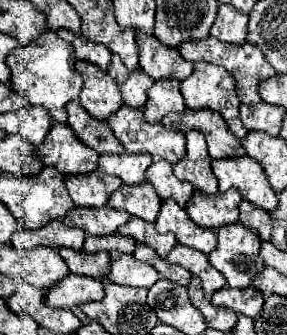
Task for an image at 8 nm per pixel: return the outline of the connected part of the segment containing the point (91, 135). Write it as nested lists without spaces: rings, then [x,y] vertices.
[[[71,101],[67,105],[67,115],[69,115],[69,127],[79,137],[79,141],[83,141],[87,147],[97,151],[99,155],[103,155],[103,153],[115,153],[115,155],[125,153],[125,147],[117,141],[111,127],[107,125],[107,121],[93,119],[81,107],[79,101]]]

